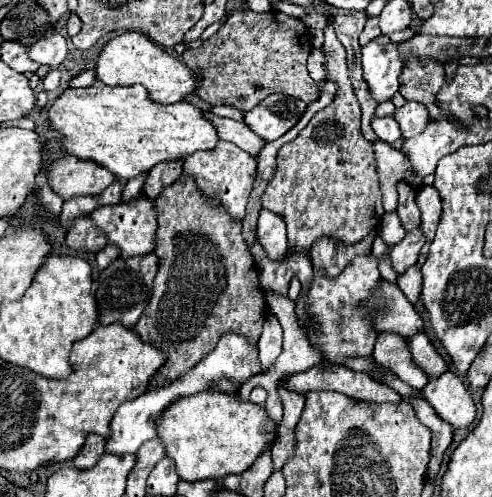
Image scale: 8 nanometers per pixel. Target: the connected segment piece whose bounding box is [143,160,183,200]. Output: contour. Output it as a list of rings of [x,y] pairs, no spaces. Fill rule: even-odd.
[[[165,160],[155,168],[151,168],[143,184],[145,196],[149,196],[149,200],[155,200],[155,196],[159,196],[163,188],[171,186],[181,176],[181,166],[183,166],[183,160]]]

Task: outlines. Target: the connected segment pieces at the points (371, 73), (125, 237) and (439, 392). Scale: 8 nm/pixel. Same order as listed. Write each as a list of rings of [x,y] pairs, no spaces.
[[[369,42],[367,46],[361,48],[361,56],[363,56],[363,78],[369,84],[369,92],[373,96],[373,100],[377,104],[387,102],[393,98],[393,94],[399,90],[399,76],[403,70],[403,62],[399,60],[399,52],[395,44],[377,44],[377,42]]]
[[[133,198],[129,202],[119,202],[113,206],[99,206],[91,212],[91,220],[97,228],[101,228],[111,246],[119,248],[119,258],[127,260],[131,256],[149,254],[155,248],[155,228],[157,228],[157,214],[153,202],[147,198]]]
[[[445,372],[437,378],[429,378],[421,390],[427,404],[435,414],[449,422],[453,428],[469,428],[475,418],[475,404],[467,390],[467,384],[455,372]]]

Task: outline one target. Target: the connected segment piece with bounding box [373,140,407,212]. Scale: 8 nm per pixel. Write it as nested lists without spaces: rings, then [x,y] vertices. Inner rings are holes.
[[[381,140],[373,142],[373,152],[375,152],[375,166],[383,192],[383,208],[385,212],[393,212],[397,204],[397,182],[403,180],[401,176],[403,176],[403,168],[407,168],[407,162],[403,160],[403,154],[397,148]]]

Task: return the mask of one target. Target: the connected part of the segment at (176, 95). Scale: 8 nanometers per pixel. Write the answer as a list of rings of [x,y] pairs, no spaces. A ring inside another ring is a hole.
[[[123,32],[111,38],[95,58],[95,76],[107,86],[143,84],[149,90],[149,98],[157,104],[181,102],[189,92],[195,90],[197,84],[197,72],[189,70],[183,62],[139,32]]]

